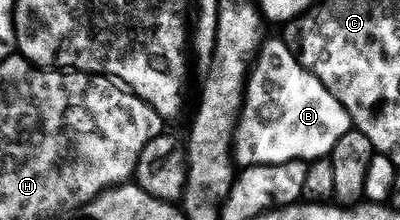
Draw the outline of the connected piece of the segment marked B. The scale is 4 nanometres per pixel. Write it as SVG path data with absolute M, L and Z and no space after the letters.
M284 39L277 40L271 58L265 56L267 42L260 45L248 73L244 104L233 130L235 160L242 169L262 162L314 162L320 156L328 157L339 138L354 131L353 120L339 98L306 70Z

